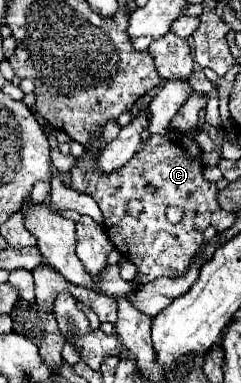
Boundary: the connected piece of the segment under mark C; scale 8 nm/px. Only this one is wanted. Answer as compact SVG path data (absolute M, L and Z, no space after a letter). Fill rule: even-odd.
M179 131L153 135L143 151L137 151L125 167L111 175L97 173L97 157L99 153L81 157L79 165L71 171L71 189L87 191L95 199L105 217L103 227L111 243L123 259L137 265L137 281L149 283L157 277L177 277L177 273L185 273L189 261L203 245L203 231L211 225L211 213L219 209L217 187L203 177L199 145ZM169 205L179 205L185 211L179 225L171 225L165 219Z

